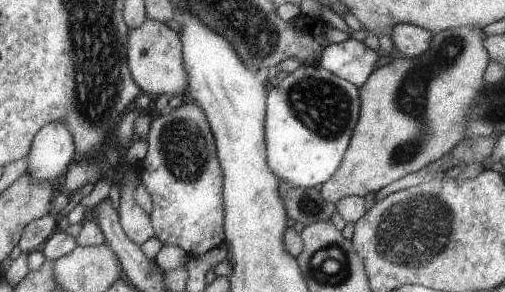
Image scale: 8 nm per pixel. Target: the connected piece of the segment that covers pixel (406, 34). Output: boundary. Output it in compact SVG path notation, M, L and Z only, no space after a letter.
M398 23L392 27L392 31L393 46L406 59L414 59L414 57L422 55L433 43L430 30L412 23Z

